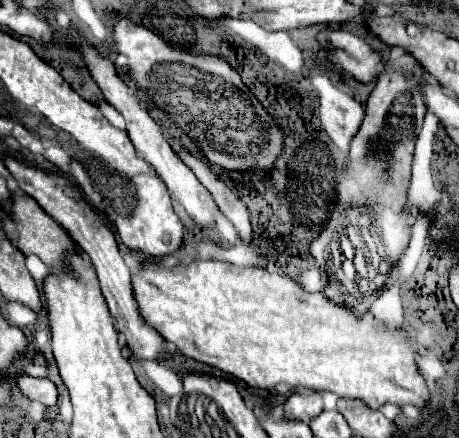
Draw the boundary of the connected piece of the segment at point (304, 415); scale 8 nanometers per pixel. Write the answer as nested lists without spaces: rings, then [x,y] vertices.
[[[295,392],[283,406],[283,416],[287,420],[311,422],[315,416],[323,412],[323,398],[321,392]]]

